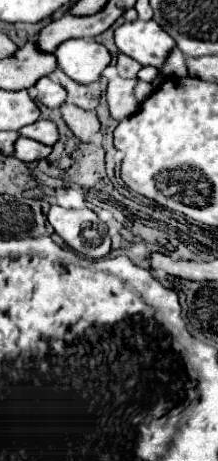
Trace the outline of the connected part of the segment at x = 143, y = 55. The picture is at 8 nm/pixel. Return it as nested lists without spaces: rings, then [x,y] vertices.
[[[137,19],[131,23],[123,23],[115,31],[115,45],[121,53],[133,57],[141,65],[153,65],[159,71],[159,75],[153,81],[155,89],[165,81],[161,67],[167,55],[175,49],[175,39],[169,33],[165,33],[155,21]]]

